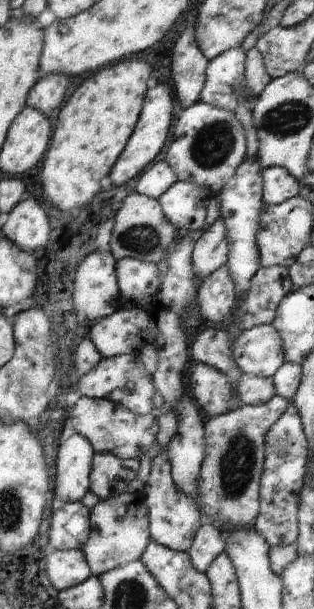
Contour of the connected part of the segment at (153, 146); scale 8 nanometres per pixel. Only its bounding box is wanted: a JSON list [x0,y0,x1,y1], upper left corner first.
[110,81,174,185]

